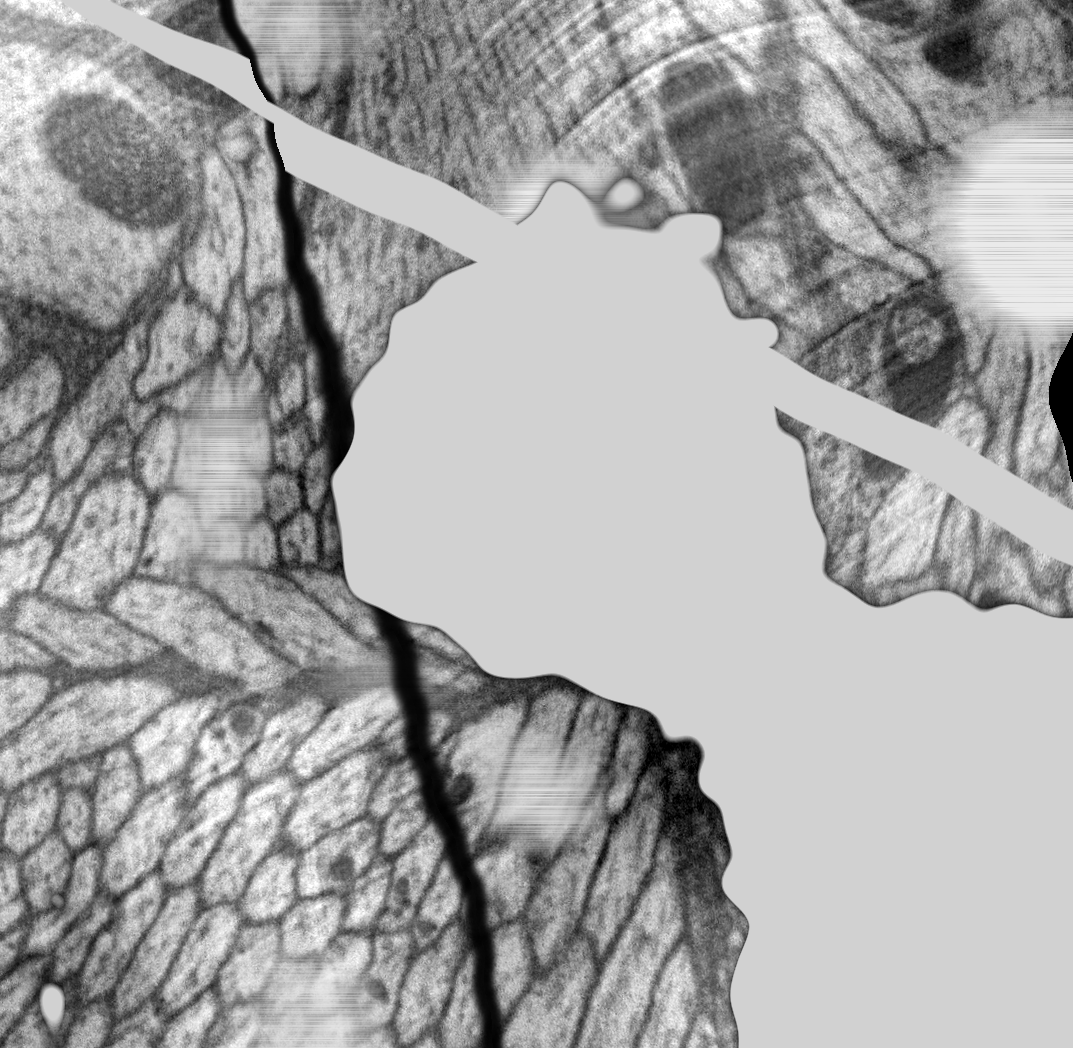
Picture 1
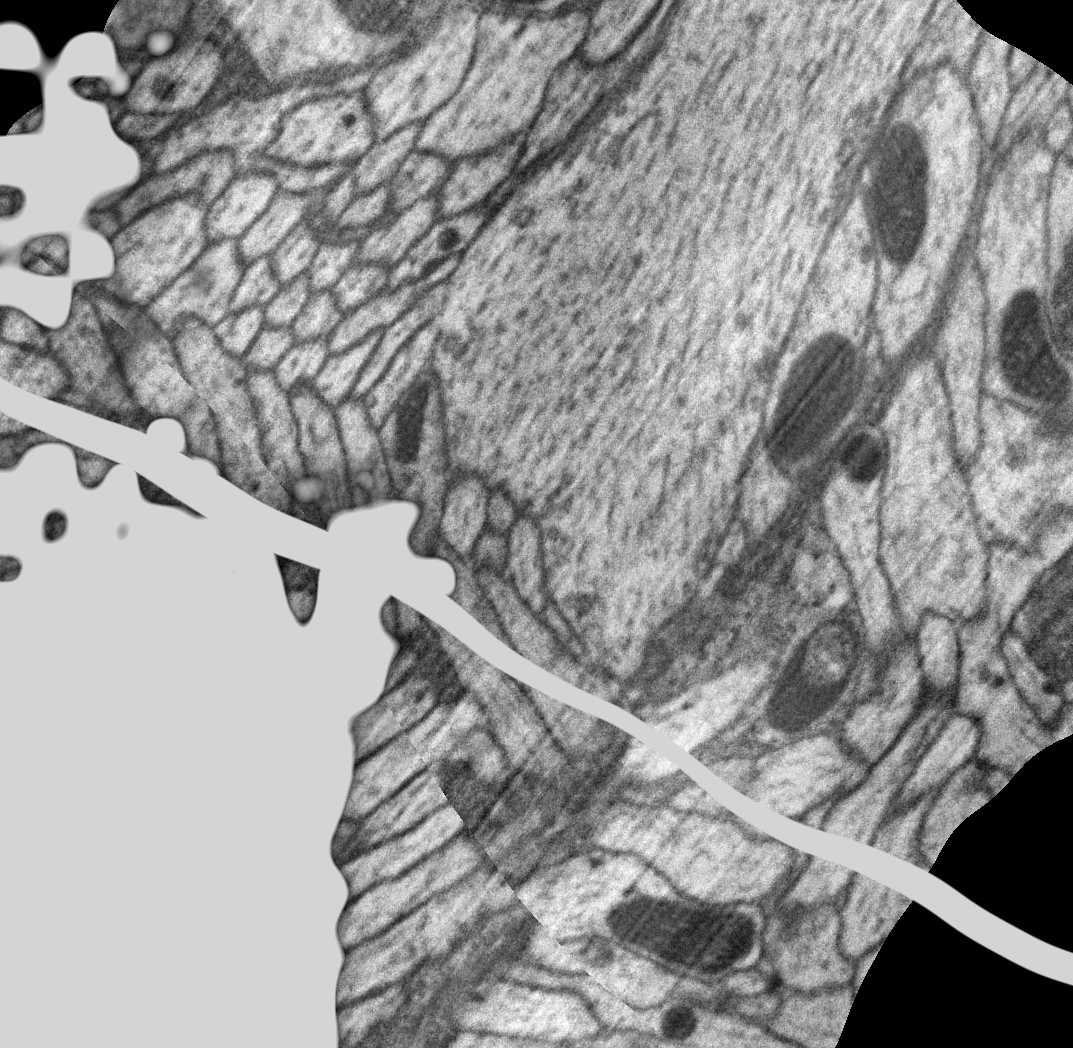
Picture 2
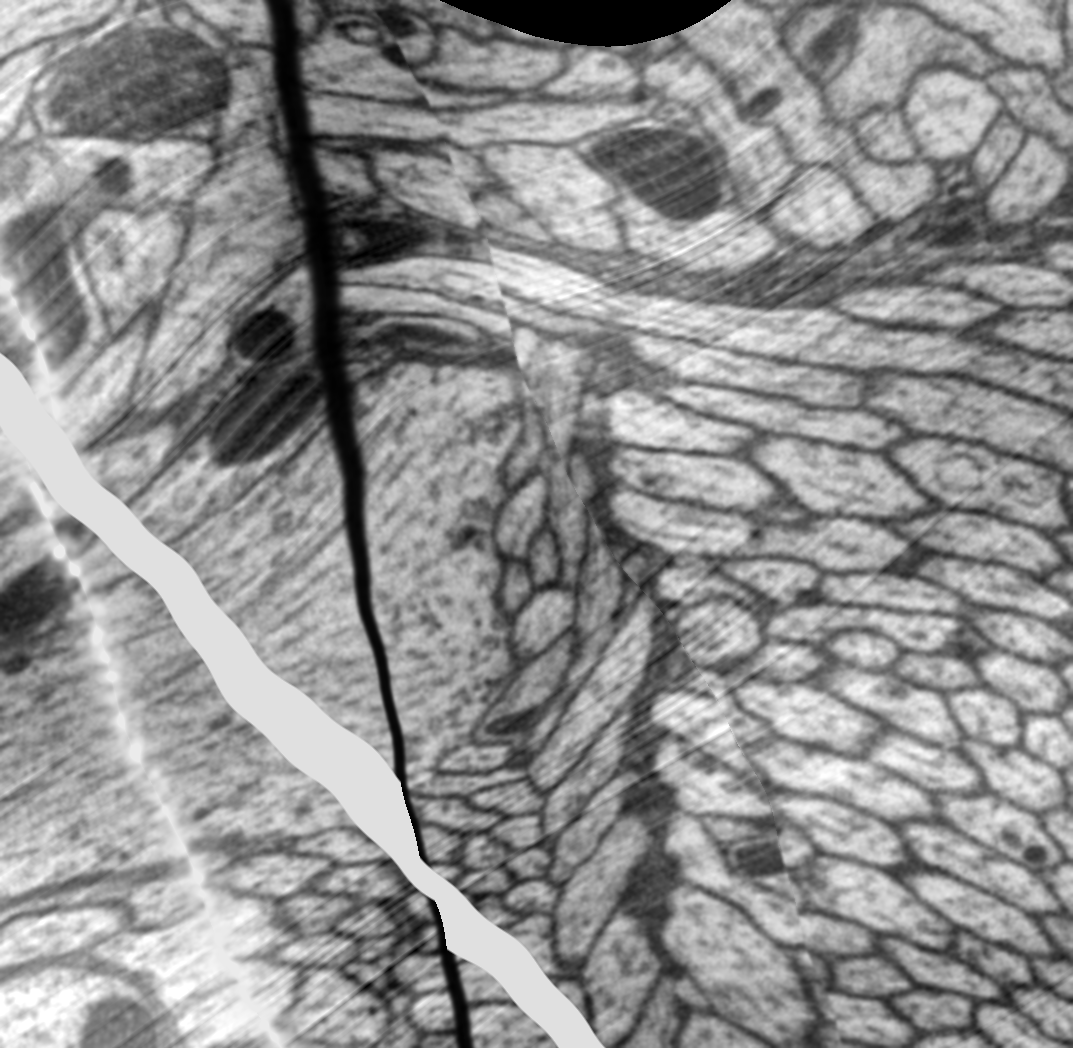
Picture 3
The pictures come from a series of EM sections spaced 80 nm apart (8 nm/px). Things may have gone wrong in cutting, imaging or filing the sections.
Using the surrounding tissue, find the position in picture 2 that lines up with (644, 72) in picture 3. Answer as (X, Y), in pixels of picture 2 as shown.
(790, 1001)

